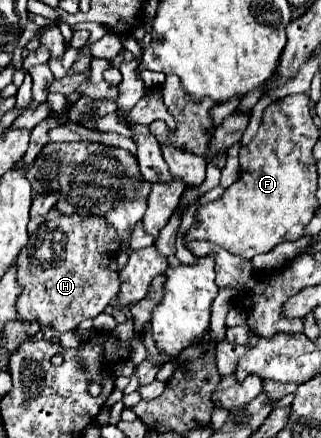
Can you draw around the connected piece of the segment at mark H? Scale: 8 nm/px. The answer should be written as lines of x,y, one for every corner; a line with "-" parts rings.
56,217
54,221
46,223
46,235
40,241
40,229
30,235
26,247
20,251
16,267
18,267
18,283
22,287
22,293
16,301
16,311
20,321
36,321
40,327
52,327
58,333
68,333
74,331
84,319
94,319
100,315
108,303
118,295
120,291
120,281
118,281
118,267
116,267
116,257
118,257
118,247
120,239
112,227
106,225
104,217

